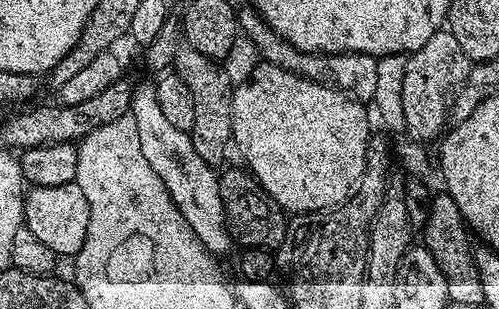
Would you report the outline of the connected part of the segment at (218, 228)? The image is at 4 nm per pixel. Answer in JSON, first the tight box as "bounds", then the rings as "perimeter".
{"bounds":[129,81,233,257],"perimeter":[[[148,81],[131,92],[131,109],[129,114],[137,121],[137,133],[141,137],[141,153],[145,153],[145,161],[149,161],[153,173],[161,177],[165,189],[169,189],[169,197],[173,197],[173,205],[185,217],[189,229],[201,241],[201,245],[212,256],[220,257],[233,247],[231,234],[227,232],[225,209],[221,205],[219,192],[219,175],[210,163],[201,161],[197,149],[193,149],[193,141],[188,132],[176,129],[165,118],[161,105],[157,105],[157,93],[154,82]]]}

